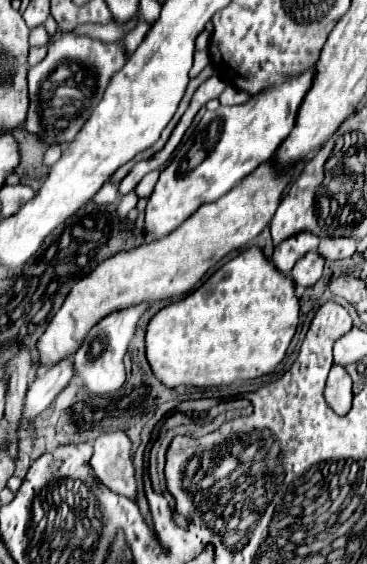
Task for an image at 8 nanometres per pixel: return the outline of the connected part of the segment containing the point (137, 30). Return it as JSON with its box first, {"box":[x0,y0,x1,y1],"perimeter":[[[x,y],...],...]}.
{"box":[123,20,149,56],"perimeter":[[[139,20],[139,24],[123,38],[123,48],[125,48],[125,54],[127,54],[127,56],[133,54],[133,50],[135,50],[137,44],[143,40],[143,36],[145,36],[147,30],[149,30],[149,24],[147,24],[145,20]]]}

